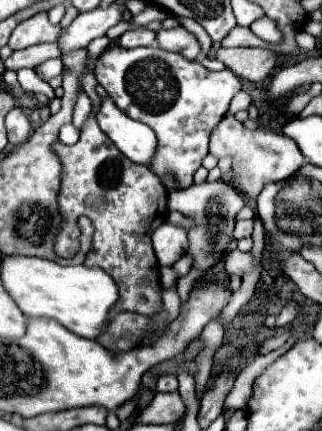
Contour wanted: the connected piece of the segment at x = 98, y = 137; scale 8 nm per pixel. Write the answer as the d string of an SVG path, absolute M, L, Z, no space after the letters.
M92 73L82 77L82 87L92 99L92 115L80 131L76 145L54 143L54 151L62 161L62 185L58 193L58 205L70 215L86 215L94 225L92 249L86 255L86 267L100 267L110 277L114 277L120 299L110 309L110 315L116 311L130 311L142 315L154 315L162 307L162 289L158 277L158 263L152 249L150 235L164 223L168 209L168 191L162 187L160 179L148 171L146 165L136 165L126 159L116 145L100 131L94 115L98 109L100 97L96 95L96 79Z

